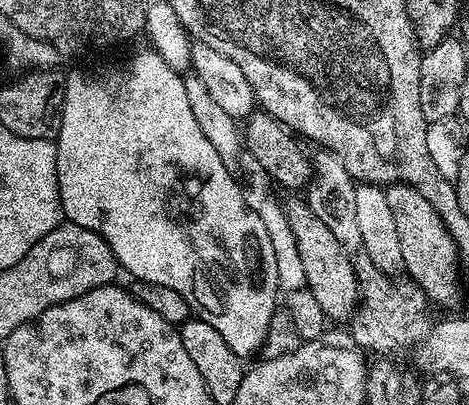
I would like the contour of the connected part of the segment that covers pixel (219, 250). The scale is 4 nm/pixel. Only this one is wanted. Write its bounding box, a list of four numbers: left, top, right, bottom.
[56,50,280,357]

